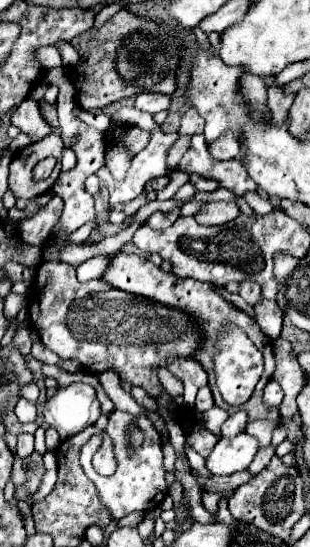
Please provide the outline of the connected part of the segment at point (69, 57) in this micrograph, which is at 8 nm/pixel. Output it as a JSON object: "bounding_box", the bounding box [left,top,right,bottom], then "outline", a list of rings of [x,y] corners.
{"bounding_box":[57,43,79,67],"outline":[[[61,43],[61,45],[57,45],[57,47],[59,47],[59,51],[61,51],[63,65],[73,67],[73,65],[77,65],[77,63],[79,63],[79,53],[77,53],[69,43]]]}

